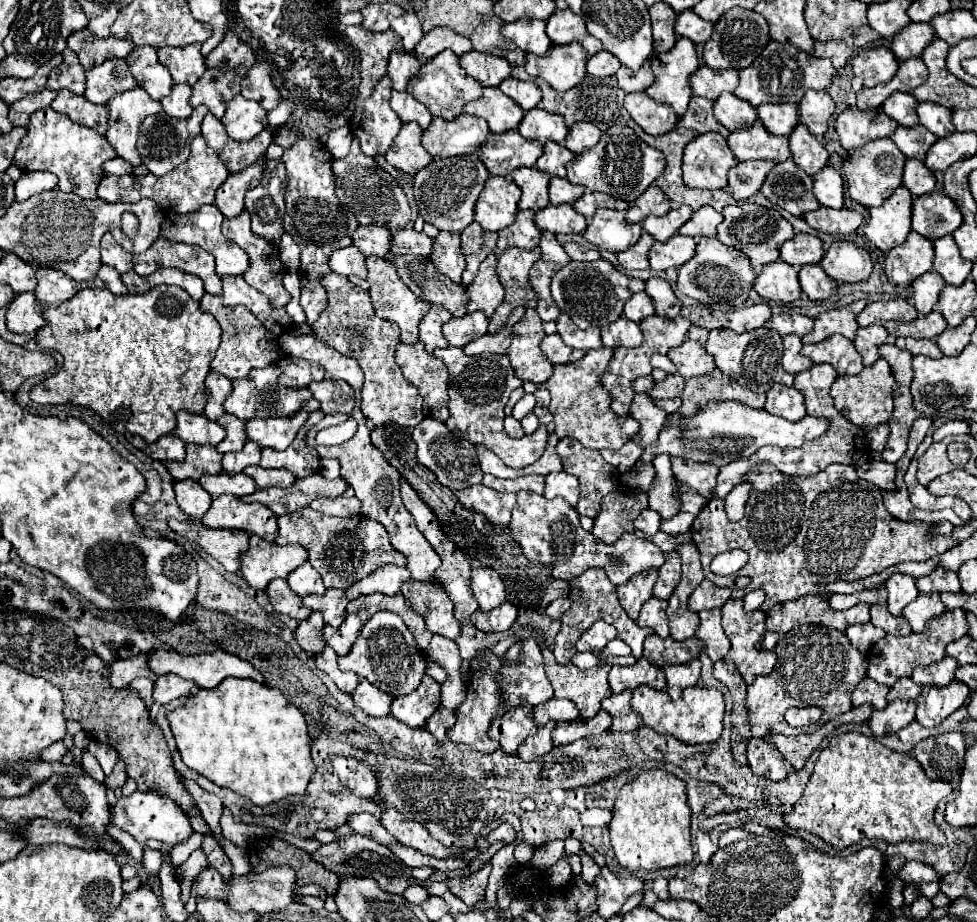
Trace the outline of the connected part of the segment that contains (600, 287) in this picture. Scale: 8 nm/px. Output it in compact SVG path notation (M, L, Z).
M599 258L595 262L569 262L565 268L555 272L551 284L551 296L561 312L565 312L579 328L605 326L617 320L623 312L623 304L635 292L643 290L645 282L641 278L631 278L619 272L611 262Z

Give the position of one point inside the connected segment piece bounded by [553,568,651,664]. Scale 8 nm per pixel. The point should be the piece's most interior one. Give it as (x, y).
(593, 597)

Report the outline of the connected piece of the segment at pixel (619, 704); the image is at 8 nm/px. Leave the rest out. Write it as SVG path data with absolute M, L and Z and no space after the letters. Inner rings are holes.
M623 690L613 694L601 702L601 708L613 716L611 730L613 732L633 732L637 726L643 724L641 716L631 708L631 690Z

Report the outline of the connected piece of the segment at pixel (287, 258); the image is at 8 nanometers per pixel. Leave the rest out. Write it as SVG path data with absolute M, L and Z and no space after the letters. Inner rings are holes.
M289 234L281 236L279 258L281 258L281 262L285 264L285 268L289 272L297 272L299 270L299 246L295 244L295 240Z

